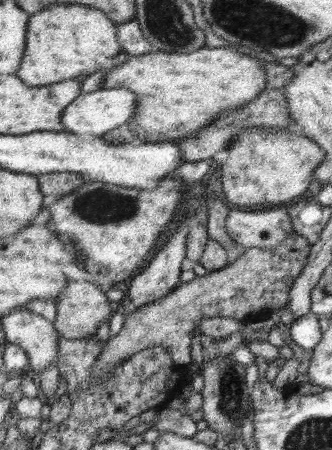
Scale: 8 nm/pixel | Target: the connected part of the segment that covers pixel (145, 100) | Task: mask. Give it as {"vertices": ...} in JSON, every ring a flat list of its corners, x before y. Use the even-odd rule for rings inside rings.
{"vertices":[[203,48,197,49,192,53,166,53,165,51,145,53,144,55,133,55,129,56,126,61,123,61,117,67,113,67,108,73,103,74,102,85,103,88,121,88,131,91,136,96,136,114,132,116,132,121,129,121,128,126,133,133,135,133,138,139,145,143,165,143,165,142,175,142,181,140,181,138,187,138,197,134,197,131,205,126,209,126,213,119,216,119,221,113,225,111,230,111,231,109,238,109,238,107,243,107,245,103,251,103,253,99,257,98,257,95,261,94,261,91,265,90,267,86,267,75,262,71,263,60,257,60,249,55,239,53,235,48]]}

